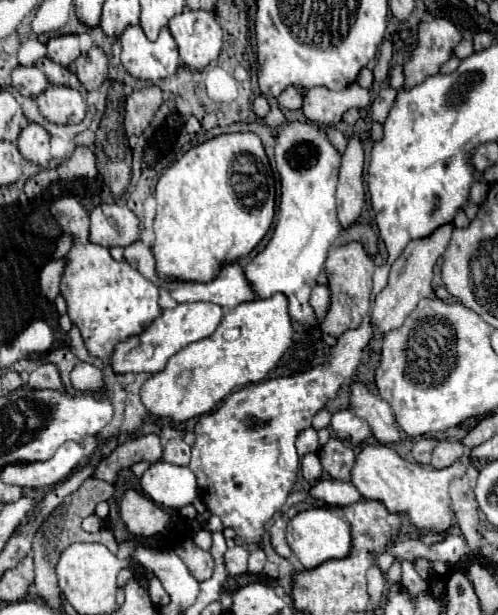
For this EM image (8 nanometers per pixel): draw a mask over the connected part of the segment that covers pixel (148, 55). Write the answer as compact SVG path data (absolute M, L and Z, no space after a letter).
M128 26L118 38L122 44L122 64L140 80L160 80L180 68L176 42L168 28L162 28L156 42L150 42L140 26Z

